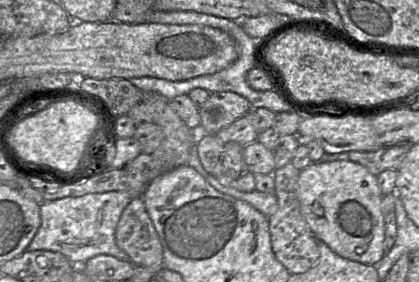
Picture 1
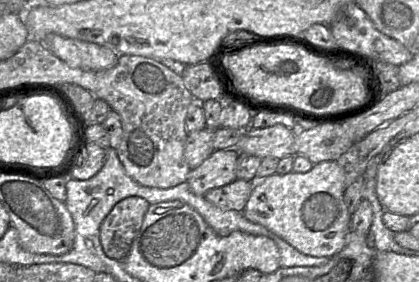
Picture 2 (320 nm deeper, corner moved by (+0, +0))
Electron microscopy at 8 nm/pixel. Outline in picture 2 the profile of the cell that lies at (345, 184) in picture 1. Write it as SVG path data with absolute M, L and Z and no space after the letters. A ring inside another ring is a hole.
M323 161L306 173L275 173L257 180L243 214L305 255L332 257L343 249L350 231L352 216L344 203L344 192L344 174L337 161Z

